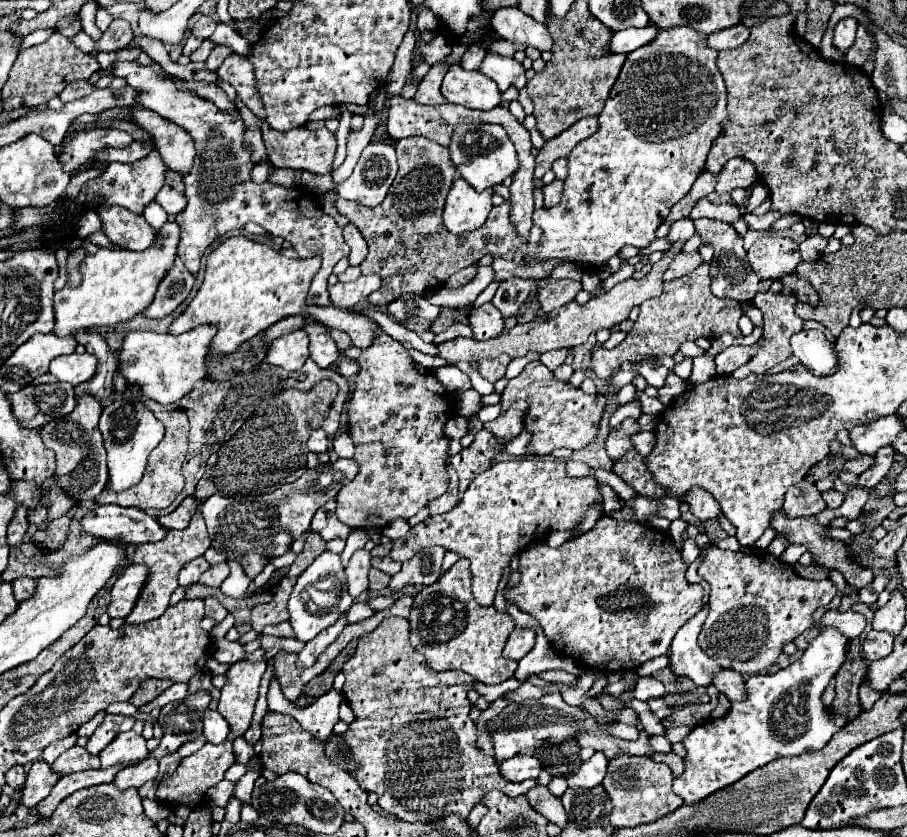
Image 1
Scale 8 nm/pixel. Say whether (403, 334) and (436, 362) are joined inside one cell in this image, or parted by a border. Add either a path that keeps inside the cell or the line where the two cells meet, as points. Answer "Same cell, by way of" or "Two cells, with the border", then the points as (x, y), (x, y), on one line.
Two cells, with the border (402, 344), (403, 342), (408, 342), (412, 345), (412, 347), (414, 347), (414, 349), (421, 351), (424, 354), (435, 355)

